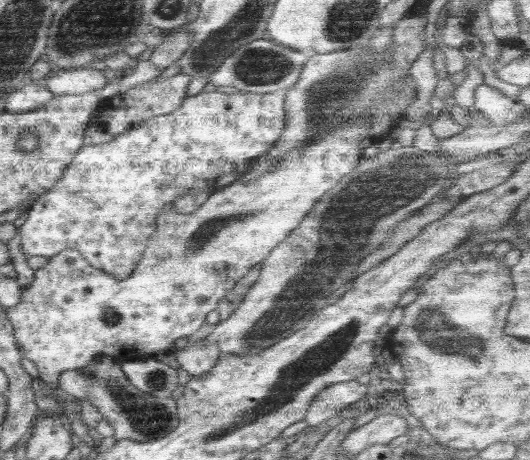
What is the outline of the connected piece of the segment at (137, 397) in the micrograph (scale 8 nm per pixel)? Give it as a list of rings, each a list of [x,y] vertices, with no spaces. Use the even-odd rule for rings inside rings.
[[[97,356],[89,366],[63,371],[58,378],[58,388],[78,400],[88,400],[98,408],[101,416],[113,426],[116,440],[129,438],[147,442],[173,432],[178,425],[176,401],[171,397],[153,397],[135,388],[122,371],[122,363],[115,362],[110,356]],[[82,370],[87,370],[89,377],[84,377]]]

